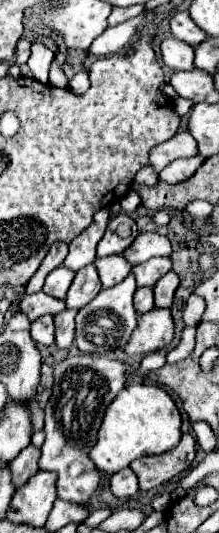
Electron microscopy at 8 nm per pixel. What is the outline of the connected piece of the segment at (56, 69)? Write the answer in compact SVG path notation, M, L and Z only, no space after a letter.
M54 58L54 62L52 62L52 66L50 66L50 84L62 86L62 88L66 88L66 84L68 84L68 78L66 78L66 74L62 72L62 68L58 66L56 58Z

